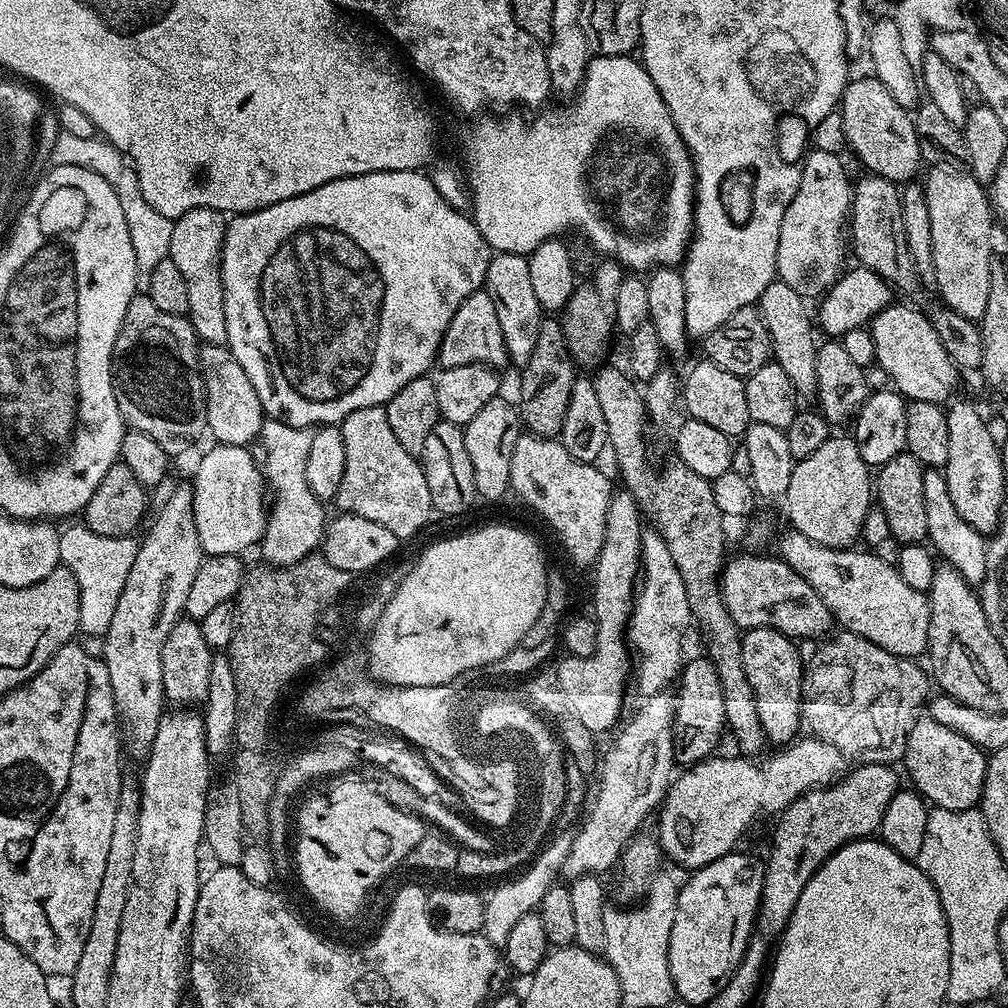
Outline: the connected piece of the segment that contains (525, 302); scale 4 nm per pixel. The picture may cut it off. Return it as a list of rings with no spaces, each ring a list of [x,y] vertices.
[[[498,252],[488,263],[483,291],[490,294],[494,311],[498,314],[498,326],[502,326],[502,342],[506,342],[509,361],[516,366],[530,362],[534,346],[538,342],[538,330],[542,319],[542,309],[530,282],[530,266],[527,256]]]

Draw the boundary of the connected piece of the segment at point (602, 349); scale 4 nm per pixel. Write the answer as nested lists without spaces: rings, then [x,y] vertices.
[[[612,257],[599,262],[601,264],[596,268],[596,277],[593,278],[592,284],[581,283],[577,286],[562,313],[568,352],[577,365],[585,364],[589,370],[595,369],[603,361],[600,359],[607,354],[608,343],[611,342],[612,336],[614,337],[614,294],[618,294],[618,286],[624,277],[623,265]]]

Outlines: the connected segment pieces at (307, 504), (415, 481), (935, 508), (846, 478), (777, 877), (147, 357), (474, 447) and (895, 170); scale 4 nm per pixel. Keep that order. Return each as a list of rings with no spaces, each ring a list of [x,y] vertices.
[[[265,419],[260,428],[258,444],[264,447],[264,460],[262,456],[262,471],[266,477],[267,485],[276,494],[276,501],[271,501],[270,515],[264,526],[264,537],[258,545],[258,552],[265,556],[269,565],[277,568],[285,568],[294,562],[302,562],[302,558],[313,555],[323,545],[324,533],[326,531],[326,519],[320,513],[321,501],[311,492],[307,484],[306,462],[310,453],[311,440],[313,436],[311,428],[295,428],[281,420]]]
[[[386,407],[363,408],[354,410],[341,420],[338,425],[345,446],[345,470],[342,473],[341,484],[337,488],[334,504],[340,507],[341,513],[370,518],[370,522],[378,522],[378,526],[386,526],[397,541],[404,542],[415,532],[420,532],[428,524],[428,519],[434,516],[430,502],[430,490],[426,486],[426,474],[417,457],[406,454],[406,449],[394,438],[394,430],[390,430],[390,422],[386,418]]]
[[[925,471],[922,478],[922,490],[926,497],[926,526],[928,527],[927,543],[942,557],[943,563],[952,564],[958,574],[973,586],[979,586],[986,574],[986,562],[988,550],[985,537],[954,510],[954,501],[950,499],[950,490],[946,486],[946,478],[943,471]]]
[[[833,434],[826,442],[822,442],[819,450],[814,450],[814,454],[810,454],[810,458],[797,460],[790,474],[790,486],[782,498],[783,504],[788,511],[787,523],[806,534],[806,538],[810,538],[816,544],[827,548],[852,548],[860,540],[864,519],[874,504],[874,480],[870,475],[870,465],[862,462],[862,454],[858,454],[858,446],[851,435]]]
[[[863,764],[853,767],[835,784],[804,792],[786,811],[779,813],[772,832],[772,853],[766,859],[760,909],[755,931],[779,937],[790,922],[794,906],[810,878],[834,852],[850,840],[868,838],[879,829],[882,814],[898,790],[895,767]]]
[[[147,294],[133,296],[126,306],[126,318],[122,318],[112,351],[114,398],[125,425],[154,438],[170,458],[182,455],[208,427],[200,350],[187,316],[165,314]]]
[[[503,395],[495,396],[470,422],[463,425],[466,438],[466,454],[470,457],[470,466],[474,466],[474,486],[477,497],[483,500],[500,500],[509,495],[510,458],[514,458],[514,446],[518,446],[518,438],[522,434],[520,414],[515,403],[504,400]]]
[[[867,74],[861,80],[849,79],[844,88],[844,95],[840,98],[838,110],[842,114],[842,123],[846,129],[847,147],[856,151],[856,156],[865,164],[867,171],[874,176],[881,176],[892,181],[897,186],[904,186],[917,179],[916,171],[920,168],[920,152],[922,145],[920,135],[916,133],[916,122],[909,109],[898,106],[894,102],[890,90],[882,86],[880,79],[874,74]]]

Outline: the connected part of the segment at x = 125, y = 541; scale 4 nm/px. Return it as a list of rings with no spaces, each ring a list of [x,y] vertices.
[[[76,522],[73,528],[63,529],[60,532],[60,563],[70,570],[70,574],[74,574],[74,582],[78,582],[81,633],[103,638],[110,630],[110,621],[114,619],[118,598],[122,598],[122,586],[126,586],[130,566],[134,566],[134,558],[139,549],[135,535],[94,534],[94,530],[85,528],[80,522]]]

